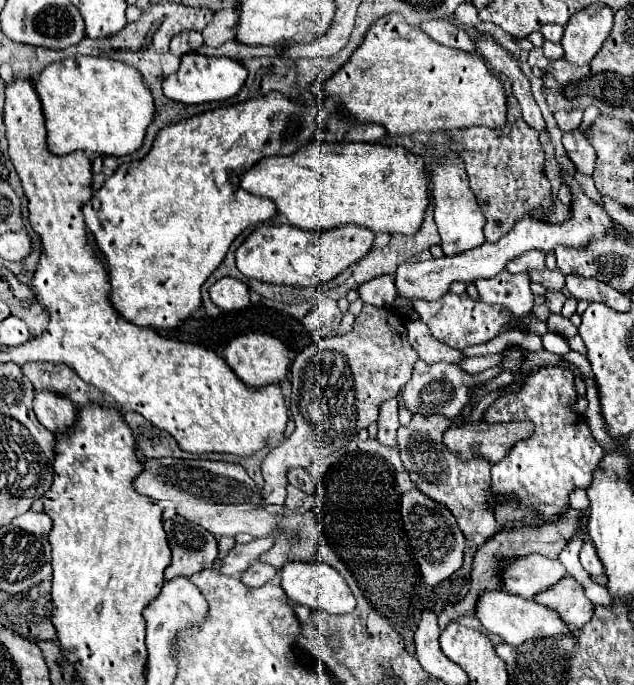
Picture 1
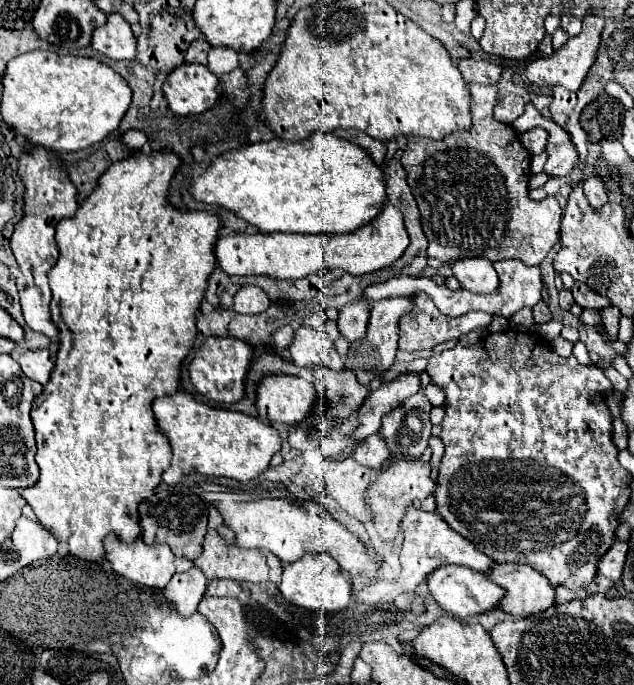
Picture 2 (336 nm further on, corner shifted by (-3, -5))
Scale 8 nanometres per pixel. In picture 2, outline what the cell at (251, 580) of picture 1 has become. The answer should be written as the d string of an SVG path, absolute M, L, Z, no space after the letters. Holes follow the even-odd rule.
M214 579L208 583L206 595L210 597L238 597L240 595L240 585L232 579Z

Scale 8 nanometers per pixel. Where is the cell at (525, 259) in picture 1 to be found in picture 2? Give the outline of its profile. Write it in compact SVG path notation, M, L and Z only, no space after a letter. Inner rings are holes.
M470 83L470 95L472 127L468 131L450 133L440 141L406 137L408 145L400 159L406 171L406 181L420 209L422 229L430 243L428 257L436 257L442 263L452 263L464 257L486 257L490 261L520 259L526 265L540 265L546 253L560 239L562 207L552 195L542 201L532 201L528 197L528 181L532 175L528 161L530 153L524 149L516 131L510 129L510 125L494 119L492 109L498 101L496 85Z

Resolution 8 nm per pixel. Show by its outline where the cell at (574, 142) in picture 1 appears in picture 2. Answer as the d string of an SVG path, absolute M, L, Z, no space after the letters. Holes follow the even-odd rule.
M588 177L584 181L584 195L592 209L602 209L602 205L608 203L608 195L604 189L604 183L598 177Z

